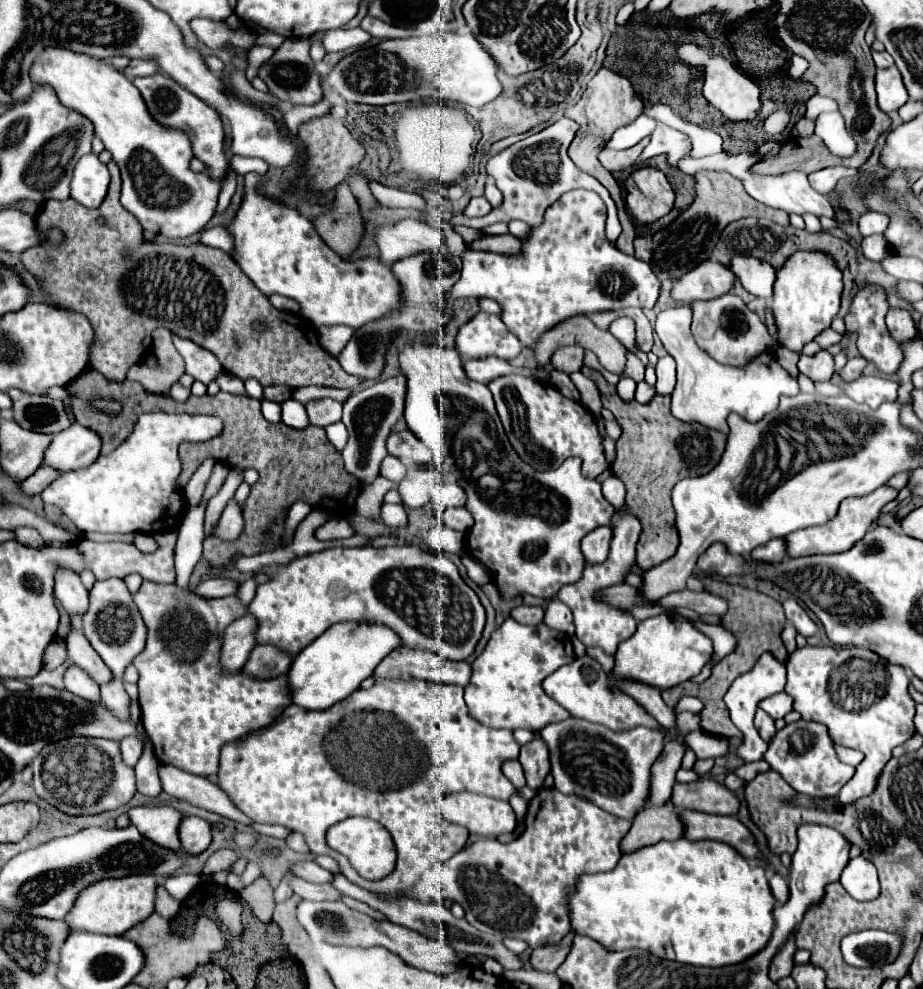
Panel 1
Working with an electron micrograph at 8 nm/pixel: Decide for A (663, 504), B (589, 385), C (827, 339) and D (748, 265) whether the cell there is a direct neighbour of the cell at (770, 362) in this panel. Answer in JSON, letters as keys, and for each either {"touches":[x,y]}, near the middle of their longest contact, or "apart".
{"A":{"touches":[693,420]},"B":"apart","C":"apart","D":"apart"}

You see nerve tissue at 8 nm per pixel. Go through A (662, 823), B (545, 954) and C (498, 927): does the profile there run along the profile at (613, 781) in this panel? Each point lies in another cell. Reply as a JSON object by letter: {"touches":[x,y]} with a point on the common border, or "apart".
{"A":{"touches":[639,812]},"B":"apart","C":{"touches":[593,803]}}

